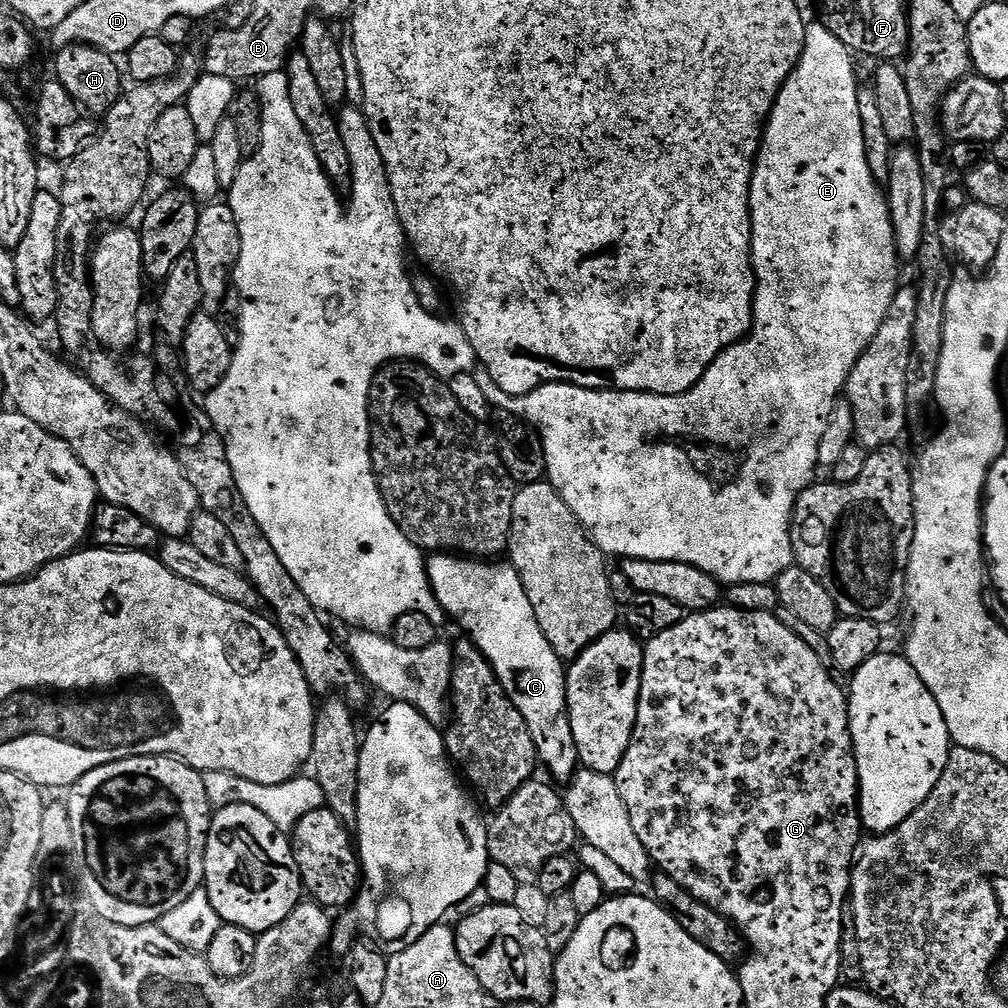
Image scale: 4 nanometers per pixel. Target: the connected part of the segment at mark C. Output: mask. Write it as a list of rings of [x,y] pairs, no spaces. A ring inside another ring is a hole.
[[[432,554],[426,560],[428,581],[436,601],[442,606],[445,617],[460,623],[465,637],[471,640],[476,648],[490,662],[502,690],[514,702],[518,714],[526,718],[526,726],[530,730],[530,738],[536,747],[536,755],[542,768],[545,768],[551,779],[571,781],[581,767],[578,758],[578,746],[574,742],[574,730],[570,730],[568,717],[568,677],[566,664],[554,654],[550,642],[546,642],[546,634],[542,634],[542,626],[538,626],[538,618],[534,618],[534,606],[530,606],[530,598],[526,598],[526,590],[522,586],[522,578],[518,578],[518,570],[511,562],[489,562],[484,558],[465,558],[460,554]]]

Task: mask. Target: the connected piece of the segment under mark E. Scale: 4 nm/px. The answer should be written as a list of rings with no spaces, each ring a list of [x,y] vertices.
[[[819,22],[809,23],[804,33],[804,53],[800,55],[800,61],[796,64],[796,69],[788,75],[788,80],[782,86],[782,90],[778,94],[778,98],[774,102],[772,112],[768,116],[768,123],[762,129],[762,139],[760,141],[760,152],[756,155],[756,169],[752,171],[752,185],[750,186],[750,210],[752,211],[752,269],[758,277],[758,298],[752,307],[752,331],[740,341],[739,344],[730,346],[723,352],[713,364],[706,370],[706,374],[695,384],[689,392],[683,392],[677,396],[655,396],[649,392],[617,392],[615,390],[597,390],[595,388],[579,388],[573,384],[544,384],[540,388],[535,388],[530,394],[525,396],[511,396],[506,394],[506,390],[502,390],[498,386],[498,382],[494,382],[494,378],[490,378],[490,374],[485,368],[477,367],[474,375],[478,386],[482,386],[483,392],[486,394],[488,403],[500,408],[512,418],[523,418],[529,425],[534,426],[538,433],[543,446],[544,457],[546,458],[547,483],[552,485],[553,490],[562,498],[562,502],[566,502],[566,506],[570,506],[570,510],[578,518],[593,542],[600,547],[600,551],[605,557],[620,556],[624,560],[653,560],[654,562],[682,562],[694,566],[698,570],[702,570],[706,574],[716,577],[721,585],[731,586],[741,584],[742,582],[772,582],[777,576],[780,576],[790,567],[793,567],[794,557],[792,554],[792,512],[796,508],[796,499],[803,494],[804,489],[813,483],[812,471],[818,468],[818,442],[822,442],[822,434],[826,434],[826,426],[830,414],[834,410],[836,401],[841,399],[842,393],[845,391],[848,383],[848,375],[852,373],[852,368],[858,362],[858,358],[863,352],[868,351],[873,333],[877,332],[882,326],[886,310],[891,309],[894,298],[898,291],[898,283],[896,279],[900,276],[900,267],[902,261],[896,252],[896,243],[894,242],[894,226],[890,222],[890,210],[888,209],[888,197],[885,189],[877,184],[874,174],[870,174],[870,162],[866,162],[866,142],[862,138],[862,114],[858,114],[858,94],[860,88],[856,84],[856,72],[852,69],[853,53],[849,52],[848,47],[842,42],[838,42],[838,38],[834,38],[834,34],[830,34],[830,30],[826,30],[823,24]]]

